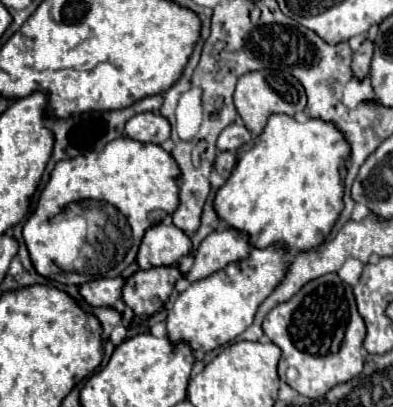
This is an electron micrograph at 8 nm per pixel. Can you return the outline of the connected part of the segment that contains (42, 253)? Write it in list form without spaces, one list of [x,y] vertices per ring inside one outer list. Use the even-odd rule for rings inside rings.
[[[118,138],[116,142],[110,142],[98,152],[88,152],[82,156],[58,162],[50,174],[46,188],[38,198],[36,210],[26,220],[22,230],[26,248],[30,252],[30,260],[36,272],[44,278],[58,280],[62,284],[82,286],[86,282],[98,280],[98,258],[100,258],[100,278],[120,276],[124,268],[136,260],[136,250],[140,240],[144,238],[144,232],[156,220],[170,216],[172,210],[176,210],[178,206],[176,176],[178,176],[176,162],[168,152],[164,152],[156,144],[142,144],[130,138]]]

